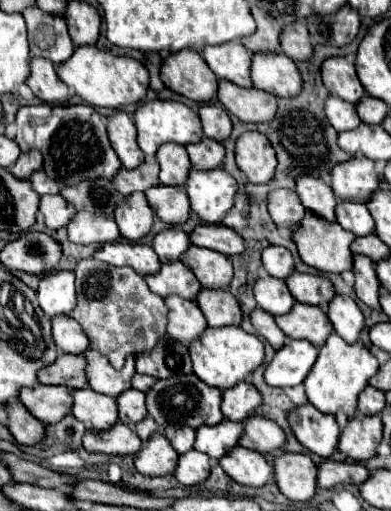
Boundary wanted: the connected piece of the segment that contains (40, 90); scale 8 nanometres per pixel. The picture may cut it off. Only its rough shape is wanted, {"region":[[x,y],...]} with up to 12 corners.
{"region":[[31,57],[25,83],[43,103],[65,103],[69,87],[51,61]]}

